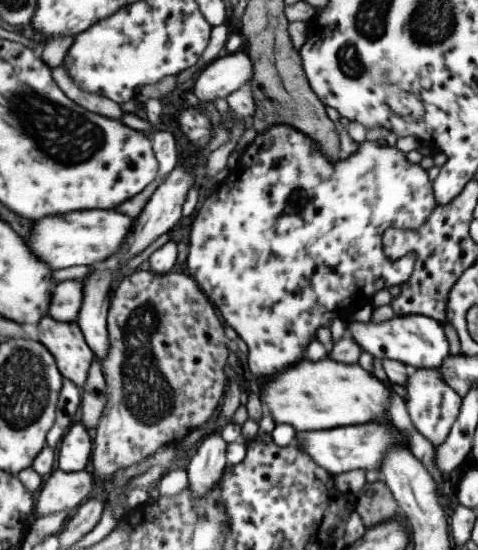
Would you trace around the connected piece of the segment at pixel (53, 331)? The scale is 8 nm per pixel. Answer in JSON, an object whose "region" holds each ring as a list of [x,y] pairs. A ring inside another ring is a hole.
{"region":[[[44,316],[36,325],[36,340],[53,356],[58,372],[81,387],[93,357],[75,322],[57,322]]]}

